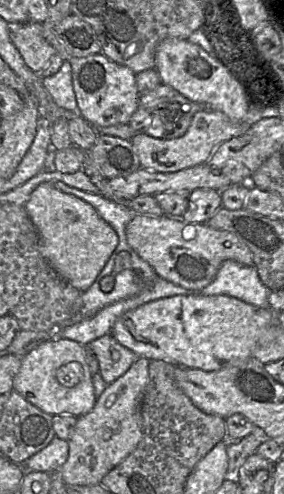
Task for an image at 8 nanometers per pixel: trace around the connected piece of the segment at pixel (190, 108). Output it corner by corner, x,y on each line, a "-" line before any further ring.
161,83
153,91
139,96
139,108
150,113
163,108
180,108
188,115
194,115
206,106
189,100
174,88

